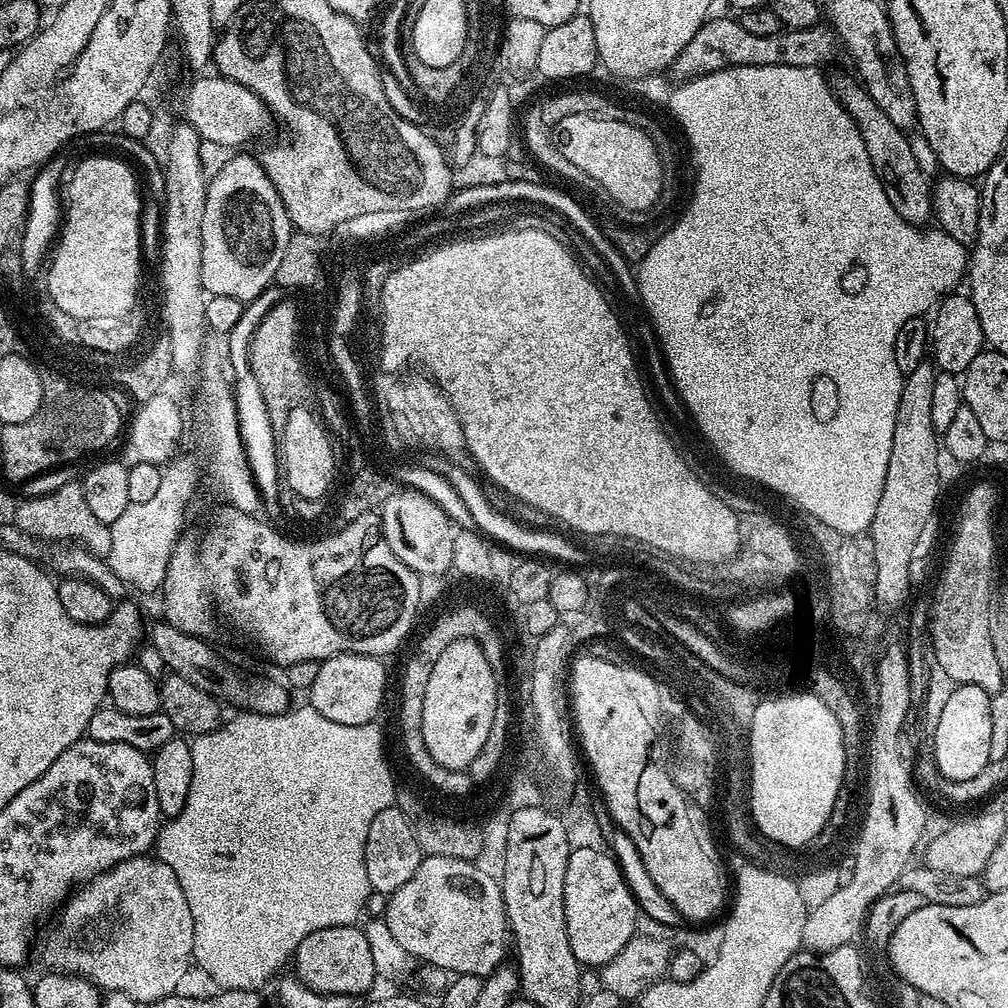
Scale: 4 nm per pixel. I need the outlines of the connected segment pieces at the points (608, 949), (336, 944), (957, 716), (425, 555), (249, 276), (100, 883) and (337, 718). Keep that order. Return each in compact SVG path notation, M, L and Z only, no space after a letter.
M573 847L568 853L564 879L564 913L570 950L581 965L610 962L637 935L638 905L619 864L607 851Z
M343 924L330 926L322 930L314 930L297 946L294 953L296 972L300 983L313 992L322 992L325 996L350 996L359 998L363 992L372 988L372 983L378 980L373 955L363 927Z
M961 684L944 700L940 717L936 720L936 733L932 736L931 755L936 769L945 781L974 778L989 762L991 742L991 699L985 688L977 684Z
M394 490L384 502L379 517L386 542L390 542L390 550L394 550L410 570L421 577L443 577L445 571L453 567L454 524L430 497L413 490Z
M236 156L233 160L228 160L216 172L216 177L207 181L206 187L208 193L206 194L206 206L204 207L204 221L202 222L202 286L205 293L209 297L225 295L226 298L236 298L243 302L249 302L255 299L260 292L273 283L275 278L275 271L278 268L282 256L286 252L286 246L290 242L294 229L291 220L288 219L284 203L280 197L280 192L270 182L270 178L264 172L264 167L261 166L259 159L253 156Z
M148 854L131 857L129 860L122 861L108 871L93 877L79 890L73 891L59 913L59 916L61 915L60 925L56 928L56 941L52 944L52 956L56 960L60 960L59 967L63 971L83 976L84 979L91 980L93 984L101 989L126 994L140 1006L151 1006L154 1001L173 995L179 989L176 987L183 982L184 975L188 972L188 963L191 965L194 960L192 955L192 947L194 946L194 918L190 914L190 907L187 906L186 894L182 890L182 886L178 886L178 877L174 874L174 870L170 870L170 866L166 866L163 860L159 858L151 860L150 857L151 855Z
M343 652L341 656L332 656L323 661L318 670L318 678L314 678L312 687L307 689L310 706L322 718L330 718L330 722L338 722L342 726L362 726L373 723L384 704L384 691L388 688L388 672L384 669L385 661L375 656L359 656L357 652Z

